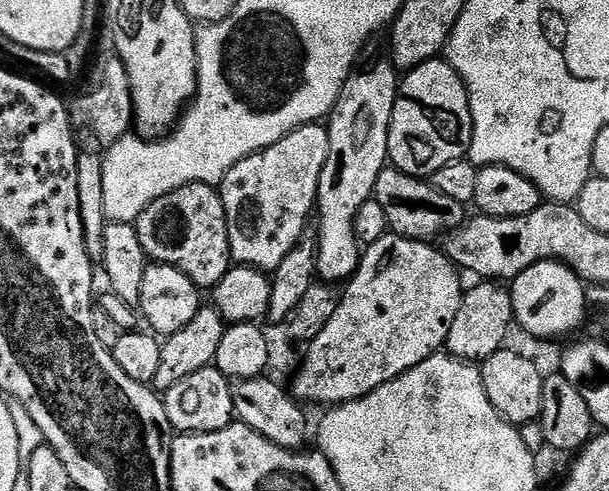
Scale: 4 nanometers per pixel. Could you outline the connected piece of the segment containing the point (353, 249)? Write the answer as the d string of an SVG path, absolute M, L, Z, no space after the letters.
M388 55L373 56L365 64L365 69L354 71L337 99L327 120L329 129L329 153L323 166L323 174L317 187L315 212L321 215L321 236L317 241L317 275L325 282L345 282L357 272L363 255L363 245L357 239L357 215L363 202L374 199L373 191L382 170L390 163L389 127L391 114L399 95L399 69Z

